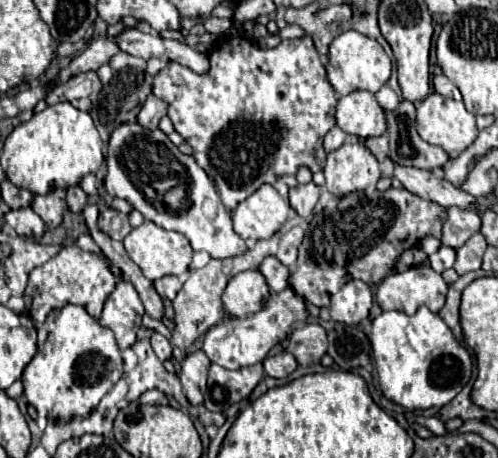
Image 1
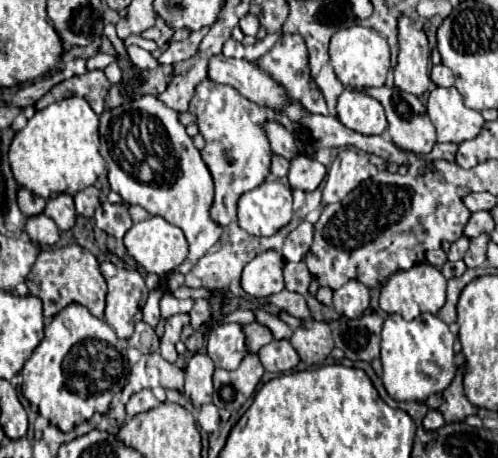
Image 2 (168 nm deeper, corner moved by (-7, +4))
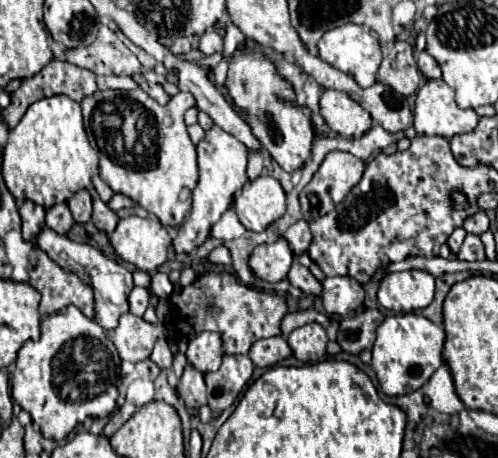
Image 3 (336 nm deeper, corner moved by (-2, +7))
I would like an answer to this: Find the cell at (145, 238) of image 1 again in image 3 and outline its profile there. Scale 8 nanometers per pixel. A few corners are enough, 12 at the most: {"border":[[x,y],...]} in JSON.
{"border":[[153,214],[121,218],[109,240],[121,260],[153,274],[171,236]]}

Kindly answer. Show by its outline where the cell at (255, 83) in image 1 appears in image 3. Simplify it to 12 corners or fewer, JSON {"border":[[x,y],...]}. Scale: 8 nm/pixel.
{"border":[[213,126],[173,252],[193,256],[247,182],[247,148]]}

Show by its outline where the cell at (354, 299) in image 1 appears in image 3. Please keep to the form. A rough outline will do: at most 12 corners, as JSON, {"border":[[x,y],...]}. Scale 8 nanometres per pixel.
{"border":[[327,276],[323,306],[327,314],[349,314],[365,292],[349,276]]}

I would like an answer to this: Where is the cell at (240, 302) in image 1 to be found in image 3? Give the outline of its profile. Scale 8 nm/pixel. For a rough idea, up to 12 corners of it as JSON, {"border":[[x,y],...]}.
{"border":[[281,236],[259,244],[249,264],[259,278],[287,278],[293,252]]}

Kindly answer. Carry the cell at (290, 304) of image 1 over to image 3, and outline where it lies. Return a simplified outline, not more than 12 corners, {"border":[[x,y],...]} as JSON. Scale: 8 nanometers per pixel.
{"border":[[201,332],[189,342],[187,364],[203,374],[219,370],[221,336]]}

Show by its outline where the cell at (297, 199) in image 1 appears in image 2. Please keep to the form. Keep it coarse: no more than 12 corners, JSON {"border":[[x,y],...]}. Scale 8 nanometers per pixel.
{"border":[[296,155],[290,161],[292,189],[316,191],[326,177],[318,161]]}

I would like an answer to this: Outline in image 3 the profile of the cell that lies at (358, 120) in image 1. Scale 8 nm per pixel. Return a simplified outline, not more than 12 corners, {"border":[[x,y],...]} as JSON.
{"border":[[325,90],[319,108],[343,138],[359,138],[371,116],[339,90]]}

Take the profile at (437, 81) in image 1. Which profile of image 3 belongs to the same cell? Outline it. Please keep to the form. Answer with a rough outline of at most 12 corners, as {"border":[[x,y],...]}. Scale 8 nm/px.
{"border":[[429,52],[417,54],[425,78],[441,78],[439,64]]}

